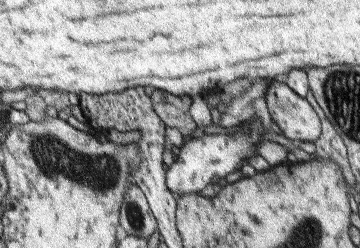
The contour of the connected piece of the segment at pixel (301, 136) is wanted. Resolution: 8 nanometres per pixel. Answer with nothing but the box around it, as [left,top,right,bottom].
[266,80,320,143]

